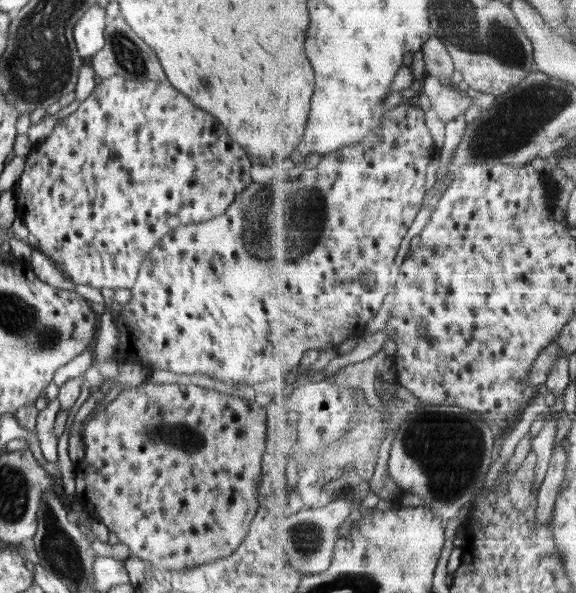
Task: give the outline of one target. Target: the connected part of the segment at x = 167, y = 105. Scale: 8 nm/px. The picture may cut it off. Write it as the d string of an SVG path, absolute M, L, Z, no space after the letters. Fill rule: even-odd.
M112 75L102 79L86 100L72 111L66 118L59 119L52 133L42 141L37 141L32 150L25 157L25 167L17 182L20 193L17 195L20 204L26 203L26 210L22 212L22 221L29 231L38 240L38 250L49 256L55 266L75 285L88 285L94 288L132 288L135 284L140 266L148 252L166 235L172 228L208 222L222 214L234 202L239 191L243 191L252 181L260 176L261 172L247 152L230 138L226 132L226 126L214 118L208 116L208 112L202 111L195 104L176 90L169 82L153 80L130 80L120 75Z

